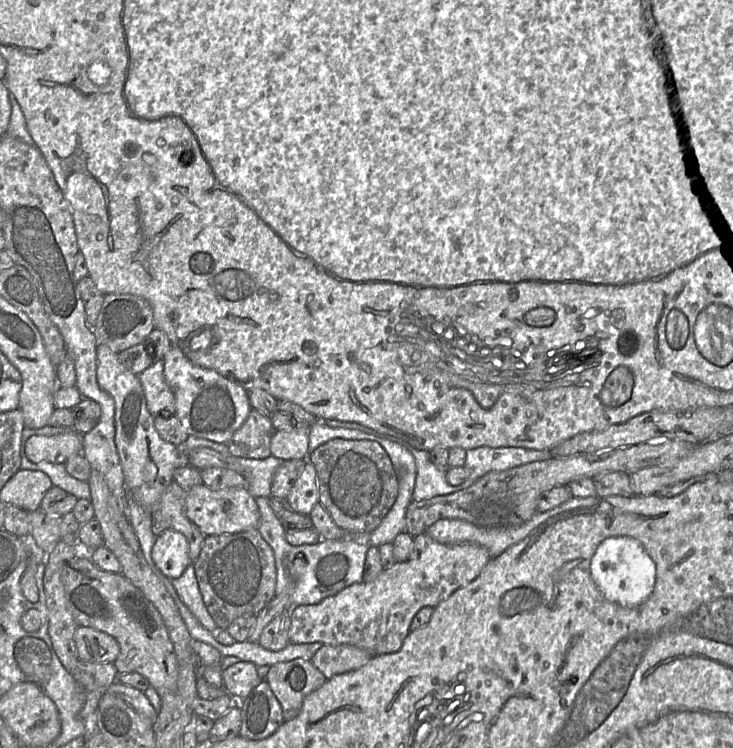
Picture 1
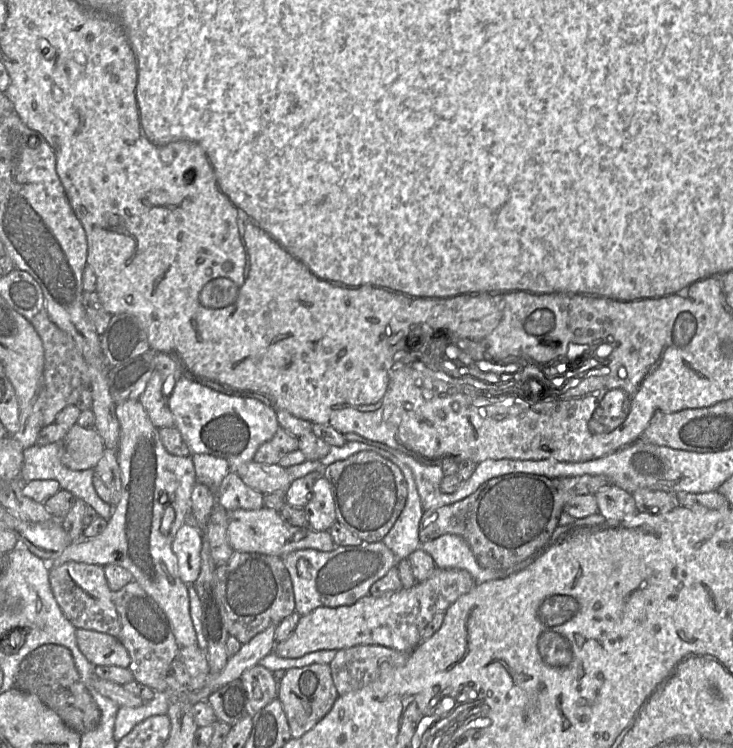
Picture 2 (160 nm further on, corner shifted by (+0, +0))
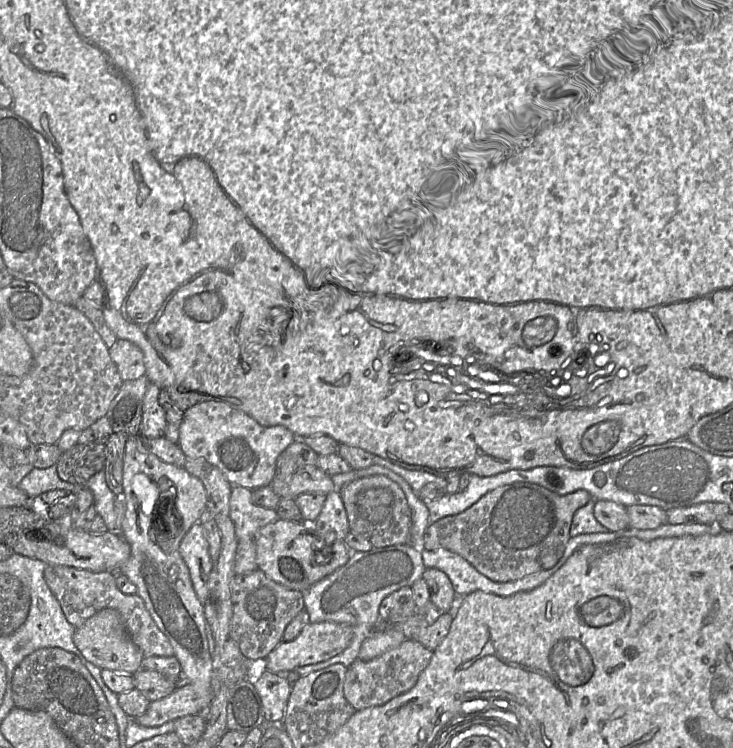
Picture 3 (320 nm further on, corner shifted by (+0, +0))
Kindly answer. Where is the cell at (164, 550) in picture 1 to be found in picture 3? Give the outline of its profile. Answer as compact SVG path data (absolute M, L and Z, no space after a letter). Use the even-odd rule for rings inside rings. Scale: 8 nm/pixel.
M199 523L190 528L180 544L179 551L189 569L194 590L203 604L208 593L207 583L213 563L206 531Z

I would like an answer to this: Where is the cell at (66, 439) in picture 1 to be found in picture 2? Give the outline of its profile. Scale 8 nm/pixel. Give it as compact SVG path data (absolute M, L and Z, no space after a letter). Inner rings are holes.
M76 423L62 440L61 463L71 470L92 469L104 450L103 439L94 427L84 428Z

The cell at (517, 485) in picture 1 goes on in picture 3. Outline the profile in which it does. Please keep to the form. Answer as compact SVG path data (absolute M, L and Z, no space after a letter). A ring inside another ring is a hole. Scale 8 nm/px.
M515 482L498 487L481 497L460 514L441 518L428 526L424 535L425 549L450 550L465 558L478 572L495 582L509 582L554 567L563 557L572 538L570 528L576 511L592 496L586 490L559 495L538 484Z

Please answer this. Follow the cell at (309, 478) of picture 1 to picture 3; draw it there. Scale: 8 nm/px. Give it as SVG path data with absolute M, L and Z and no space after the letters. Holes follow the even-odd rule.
M334 490L326 495L322 511L311 525L327 543L346 537L350 528L340 492Z

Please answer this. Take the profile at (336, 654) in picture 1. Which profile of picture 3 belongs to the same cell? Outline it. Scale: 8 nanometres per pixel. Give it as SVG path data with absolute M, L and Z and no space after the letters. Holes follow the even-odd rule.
M406 640L400 646L372 660L363 661L357 658L347 667L343 686L344 696L356 711L384 705L415 686L420 674L430 663L432 655L433 651L421 642Z

